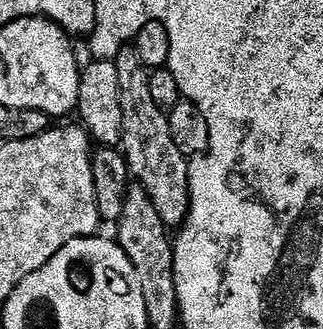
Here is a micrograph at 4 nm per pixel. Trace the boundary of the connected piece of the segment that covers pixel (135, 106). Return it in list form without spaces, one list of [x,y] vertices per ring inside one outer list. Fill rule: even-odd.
[[[136,50],[119,52],[115,62],[119,73],[119,97],[123,105],[123,133],[119,147],[130,176],[146,191],[166,228],[180,228],[189,216],[190,160],[175,145],[168,114],[151,101],[150,72]]]

